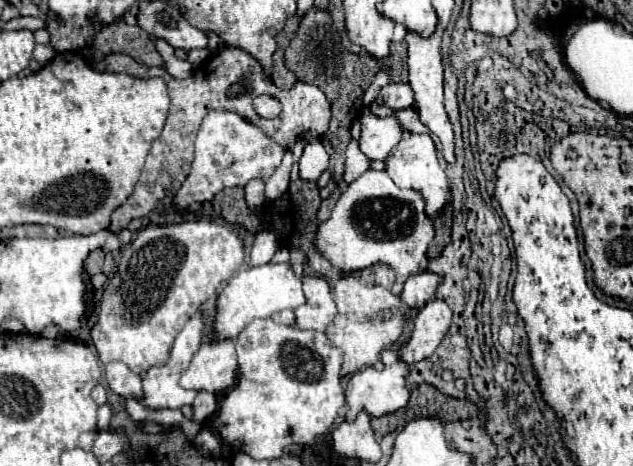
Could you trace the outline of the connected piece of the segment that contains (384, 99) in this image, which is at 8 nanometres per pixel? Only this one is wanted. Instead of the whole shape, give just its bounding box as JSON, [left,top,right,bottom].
[377,84,415,110]

